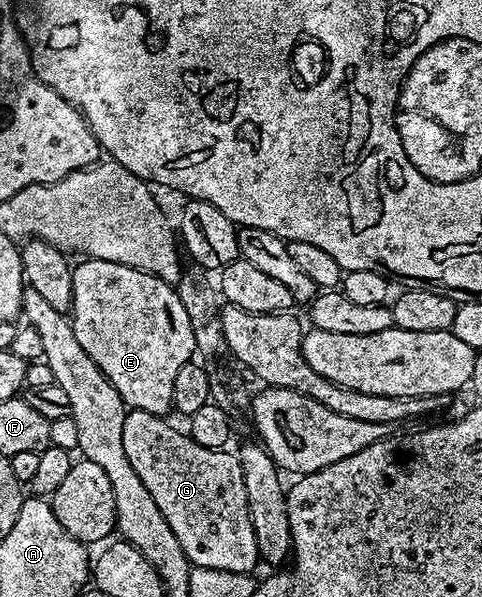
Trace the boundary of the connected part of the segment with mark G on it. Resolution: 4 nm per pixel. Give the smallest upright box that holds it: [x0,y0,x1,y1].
[123,410,259,573]

